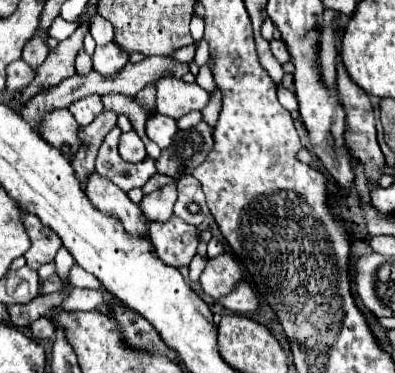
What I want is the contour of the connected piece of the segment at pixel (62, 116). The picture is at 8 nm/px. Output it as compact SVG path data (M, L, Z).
M52 109L38 127L38 131L46 143L50 143L58 151L68 153L72 157L78 153L78 149L82 145L82 141L78 137L80 129L82 127L76 123L74 115L68 109Z

